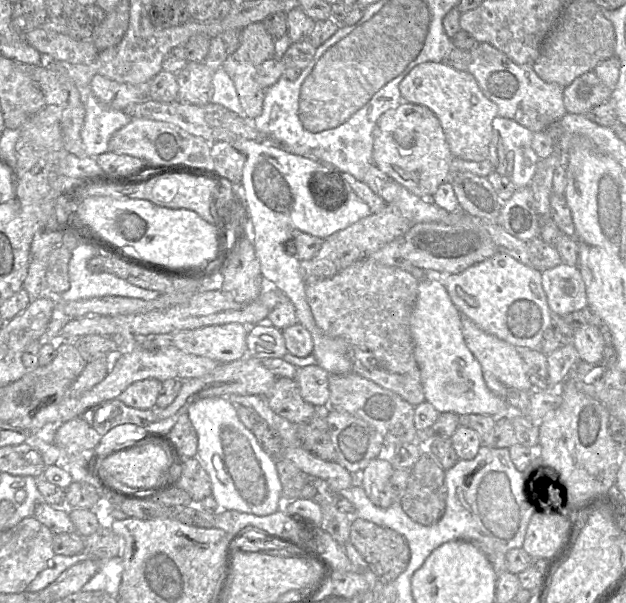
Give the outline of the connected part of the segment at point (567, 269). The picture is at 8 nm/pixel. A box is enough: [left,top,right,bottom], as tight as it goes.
[541,263,588,316]

